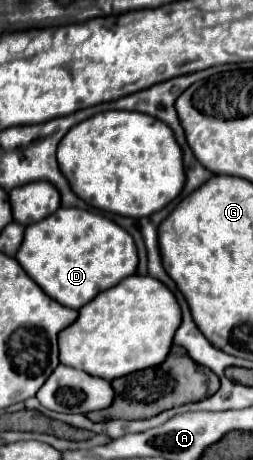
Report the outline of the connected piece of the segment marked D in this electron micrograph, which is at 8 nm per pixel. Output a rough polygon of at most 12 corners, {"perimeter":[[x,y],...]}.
{"perimeter":[[60,207],[16,253],[70,309],[136,273],[130,233]]}

